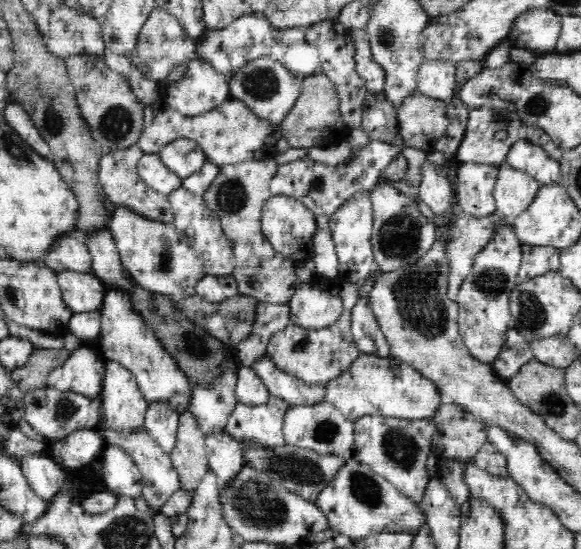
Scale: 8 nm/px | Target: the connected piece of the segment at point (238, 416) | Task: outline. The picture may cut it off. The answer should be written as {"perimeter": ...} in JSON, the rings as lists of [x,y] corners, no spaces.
{"perimeter":[[[273,398],[260,406],[237,404],[226,431],[236,440],[239,437],[252,437],[261,445],[281,445],[285,442],[285,414],[286,412],[277,408]]]}

